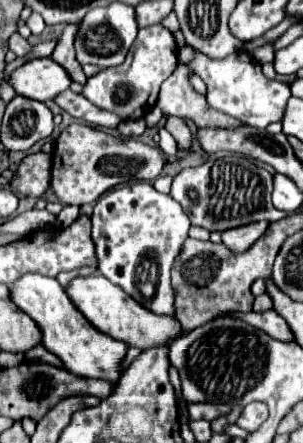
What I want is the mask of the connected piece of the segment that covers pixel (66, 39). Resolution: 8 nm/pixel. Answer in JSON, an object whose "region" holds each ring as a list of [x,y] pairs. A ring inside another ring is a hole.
{"region":[[[68,24],[64,28],[64,32],[58,38],[58,44],[56,44],[54,52],[52,52],[52,58],[70,72],[70,78],[74,82],[84,84],[86,82],[86,76],[84,76],[82,64],[76,60],[76,54],[74,54],[74,38],[76,38],[76,32],[78,32],[78,24]]]}

